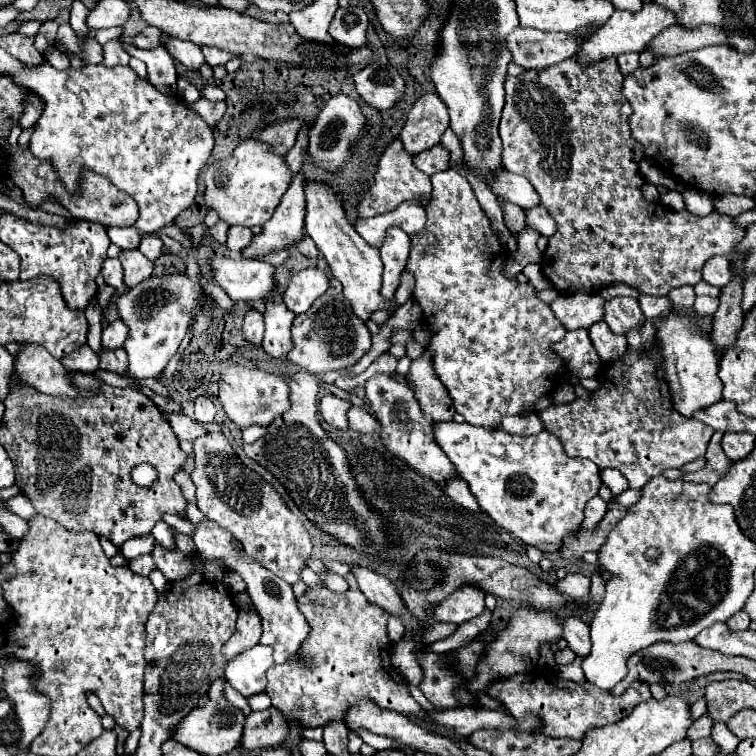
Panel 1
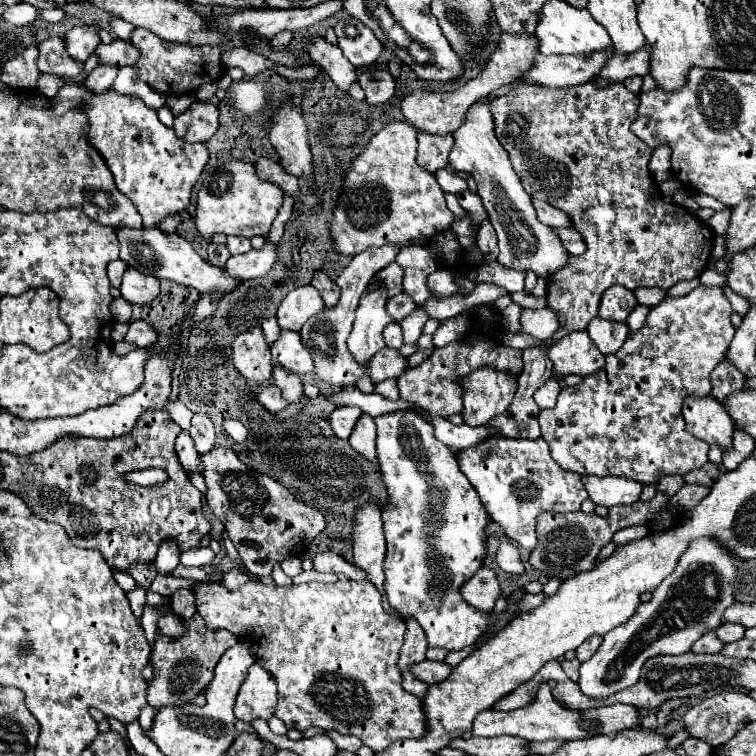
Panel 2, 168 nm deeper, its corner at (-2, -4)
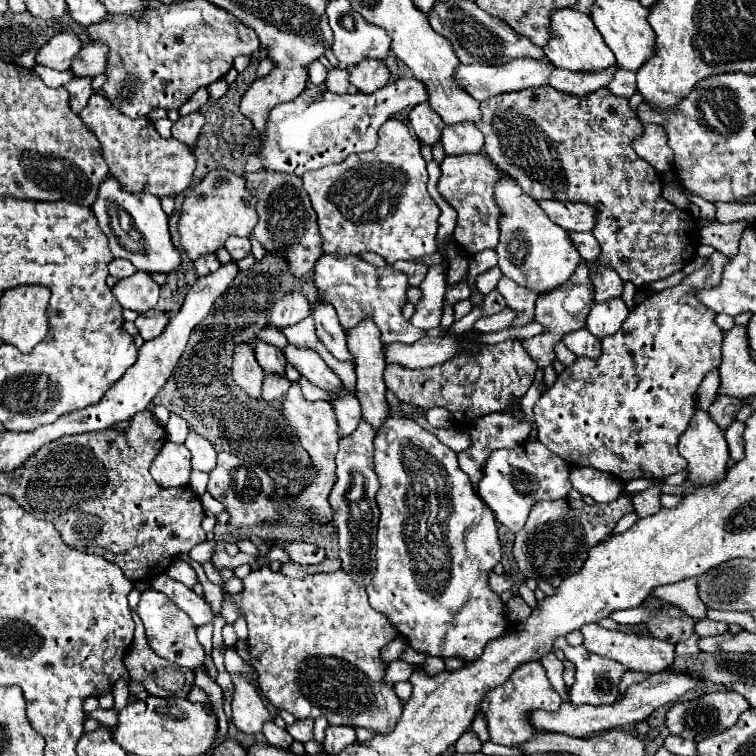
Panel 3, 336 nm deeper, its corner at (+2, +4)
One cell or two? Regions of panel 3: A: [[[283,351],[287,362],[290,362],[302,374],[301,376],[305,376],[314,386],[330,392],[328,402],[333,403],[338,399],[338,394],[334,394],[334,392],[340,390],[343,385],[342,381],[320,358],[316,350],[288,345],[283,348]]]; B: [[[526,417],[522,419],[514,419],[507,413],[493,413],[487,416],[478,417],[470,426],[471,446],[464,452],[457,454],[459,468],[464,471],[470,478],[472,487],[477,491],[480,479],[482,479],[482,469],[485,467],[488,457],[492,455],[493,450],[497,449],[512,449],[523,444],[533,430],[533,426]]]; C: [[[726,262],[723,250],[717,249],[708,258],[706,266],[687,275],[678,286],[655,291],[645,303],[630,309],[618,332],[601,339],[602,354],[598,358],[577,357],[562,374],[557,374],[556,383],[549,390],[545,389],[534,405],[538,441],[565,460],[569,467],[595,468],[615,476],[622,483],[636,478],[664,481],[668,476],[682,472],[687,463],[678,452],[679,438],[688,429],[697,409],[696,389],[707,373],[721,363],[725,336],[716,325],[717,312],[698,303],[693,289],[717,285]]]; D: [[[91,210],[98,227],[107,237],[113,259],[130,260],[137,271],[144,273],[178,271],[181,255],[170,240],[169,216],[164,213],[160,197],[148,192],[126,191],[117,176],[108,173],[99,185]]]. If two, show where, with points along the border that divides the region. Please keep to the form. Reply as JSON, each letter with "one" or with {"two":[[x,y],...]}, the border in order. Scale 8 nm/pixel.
{"A":"one","B":"one","C":"one","D":"one"}

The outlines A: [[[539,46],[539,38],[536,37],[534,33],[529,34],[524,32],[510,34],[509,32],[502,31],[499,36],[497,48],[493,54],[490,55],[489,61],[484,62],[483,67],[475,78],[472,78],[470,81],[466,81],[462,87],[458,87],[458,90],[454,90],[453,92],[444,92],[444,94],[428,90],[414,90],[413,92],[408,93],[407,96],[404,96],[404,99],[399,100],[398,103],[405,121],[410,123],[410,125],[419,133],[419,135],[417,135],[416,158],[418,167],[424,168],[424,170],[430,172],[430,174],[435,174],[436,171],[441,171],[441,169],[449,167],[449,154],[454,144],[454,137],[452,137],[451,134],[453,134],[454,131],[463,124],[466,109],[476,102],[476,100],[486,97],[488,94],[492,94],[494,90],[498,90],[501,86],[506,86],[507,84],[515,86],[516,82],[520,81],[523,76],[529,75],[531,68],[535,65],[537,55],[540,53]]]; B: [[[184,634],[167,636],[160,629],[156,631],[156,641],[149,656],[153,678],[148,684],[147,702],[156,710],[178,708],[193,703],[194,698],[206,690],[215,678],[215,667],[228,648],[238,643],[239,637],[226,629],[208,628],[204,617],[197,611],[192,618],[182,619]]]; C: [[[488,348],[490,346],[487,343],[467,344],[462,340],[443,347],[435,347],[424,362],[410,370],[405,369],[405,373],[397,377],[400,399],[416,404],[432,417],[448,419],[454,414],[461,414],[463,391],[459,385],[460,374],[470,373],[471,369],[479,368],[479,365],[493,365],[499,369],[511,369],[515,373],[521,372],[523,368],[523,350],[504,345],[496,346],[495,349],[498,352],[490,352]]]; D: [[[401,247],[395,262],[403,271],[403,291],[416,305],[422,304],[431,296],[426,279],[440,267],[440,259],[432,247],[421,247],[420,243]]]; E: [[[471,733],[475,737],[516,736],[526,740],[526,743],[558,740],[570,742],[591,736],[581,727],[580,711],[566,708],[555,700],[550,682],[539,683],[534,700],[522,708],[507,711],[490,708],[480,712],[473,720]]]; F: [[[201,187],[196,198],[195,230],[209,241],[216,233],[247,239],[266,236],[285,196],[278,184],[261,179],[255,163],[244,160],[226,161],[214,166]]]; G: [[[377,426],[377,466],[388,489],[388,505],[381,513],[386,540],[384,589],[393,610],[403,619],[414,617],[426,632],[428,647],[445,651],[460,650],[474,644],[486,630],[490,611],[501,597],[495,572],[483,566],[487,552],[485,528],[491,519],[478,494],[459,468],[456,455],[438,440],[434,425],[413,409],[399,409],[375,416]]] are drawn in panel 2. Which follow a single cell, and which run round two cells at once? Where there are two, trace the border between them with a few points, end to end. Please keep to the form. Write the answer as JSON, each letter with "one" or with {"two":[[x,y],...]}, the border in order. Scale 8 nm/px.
{"A":{"two":[[419,133],[423,132],[431,135],[444,135],[448,133],[450,135]]},"B":"one","C":"one","D":"one","E":"one","F":"one","G":{"two":[[482,564],[459,588],[459,594],[472,607],[488,613]]}}

